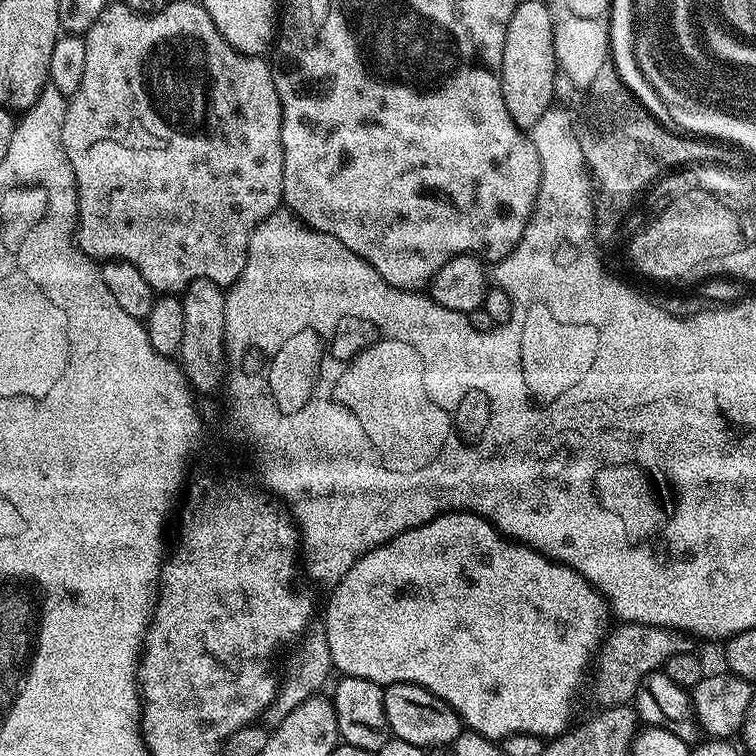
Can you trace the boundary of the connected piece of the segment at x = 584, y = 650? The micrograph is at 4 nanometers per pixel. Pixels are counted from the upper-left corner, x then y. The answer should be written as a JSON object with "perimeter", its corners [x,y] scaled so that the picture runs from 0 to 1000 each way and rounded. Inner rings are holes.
{"perimeter":[[[586,677],[569,690],[526,706],[516,717],[489,728],[463,754],[443,769],[444,779],[429,810],[426,845],[434,853],[440,885],[468,897],[484,897],[504,907],[515,905],[552,905],[569,913],[603,940],[615,964],[631,968],[652,981],[668,979],[677,968],[734,976],[753,967],[757,952],[757,925],[772,899],[772,888],[784,877],[791,858],[806,835],[807,800],[765,754],[753,746],[737,746],[714,730],[687,718],[661,704],[642,683],[631,677]]]}

